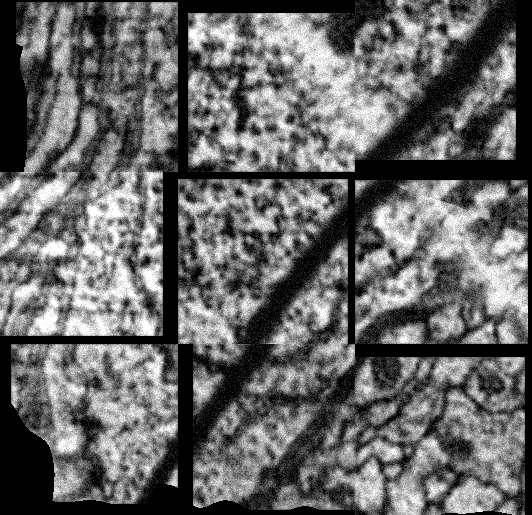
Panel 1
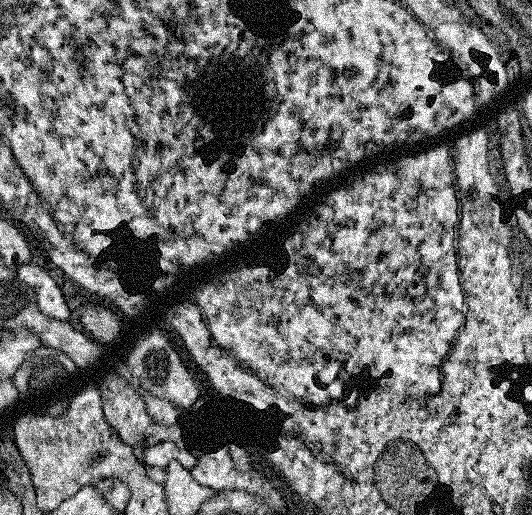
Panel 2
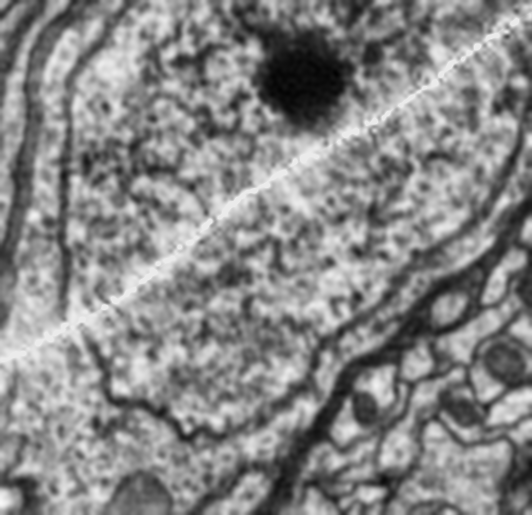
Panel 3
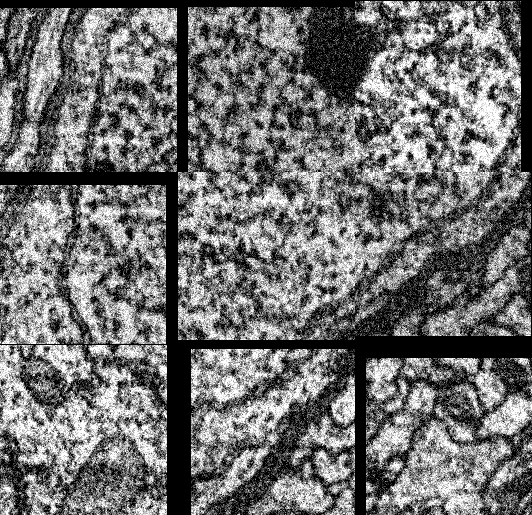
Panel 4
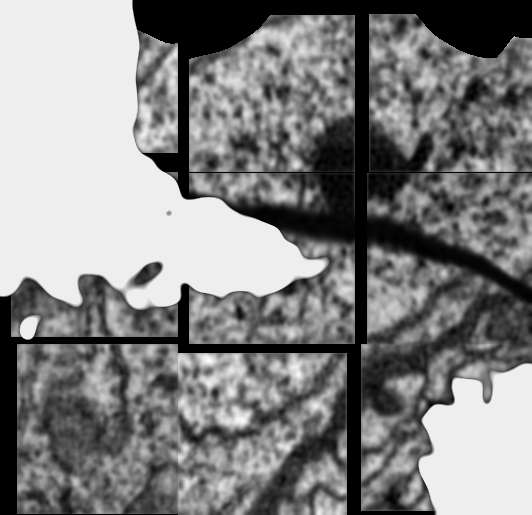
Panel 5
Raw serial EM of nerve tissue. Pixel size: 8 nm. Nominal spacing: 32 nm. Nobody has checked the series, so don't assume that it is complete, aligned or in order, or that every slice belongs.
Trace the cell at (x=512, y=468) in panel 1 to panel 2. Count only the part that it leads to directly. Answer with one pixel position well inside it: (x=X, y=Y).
(x=60, y=458)

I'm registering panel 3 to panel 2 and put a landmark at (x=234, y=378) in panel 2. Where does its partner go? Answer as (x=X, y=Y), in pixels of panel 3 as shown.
(x=294, y=417)

